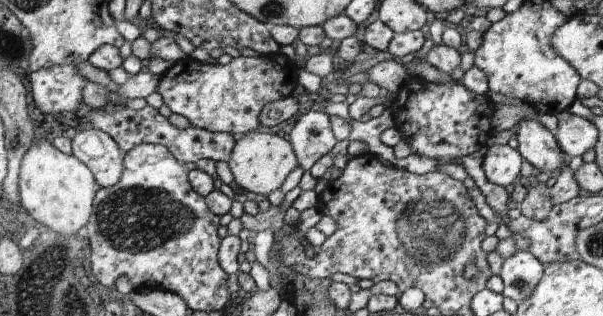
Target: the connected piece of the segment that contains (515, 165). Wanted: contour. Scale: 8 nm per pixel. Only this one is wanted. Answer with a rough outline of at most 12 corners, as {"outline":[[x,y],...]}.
{"outline":[[509,144],[488,147],[486,177],[502,187],[515,183],[525,162]]}

